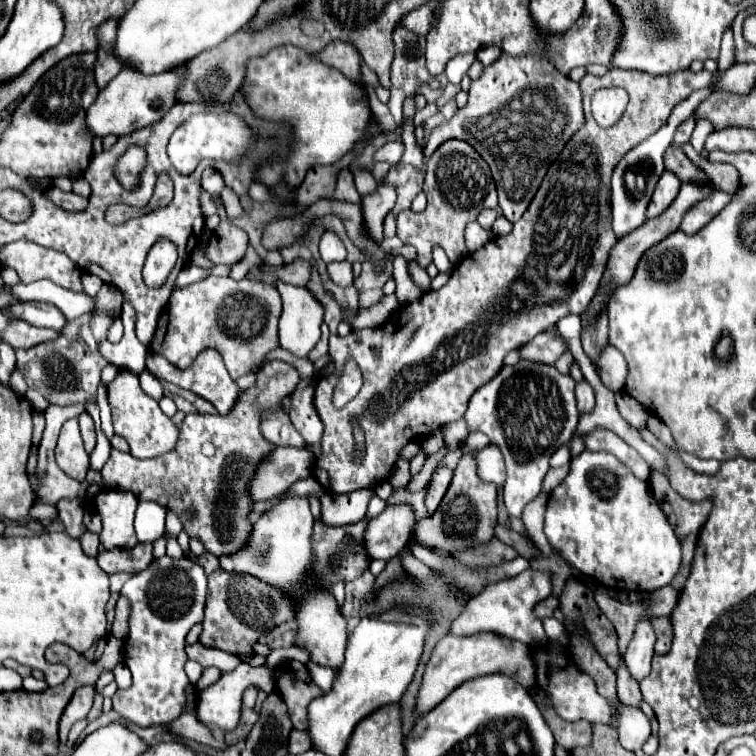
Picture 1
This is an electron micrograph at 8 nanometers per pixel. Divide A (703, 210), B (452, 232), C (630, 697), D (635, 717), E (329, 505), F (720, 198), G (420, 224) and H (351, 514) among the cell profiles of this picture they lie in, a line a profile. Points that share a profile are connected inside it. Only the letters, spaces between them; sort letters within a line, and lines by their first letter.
A F
B G
C
D
E H

